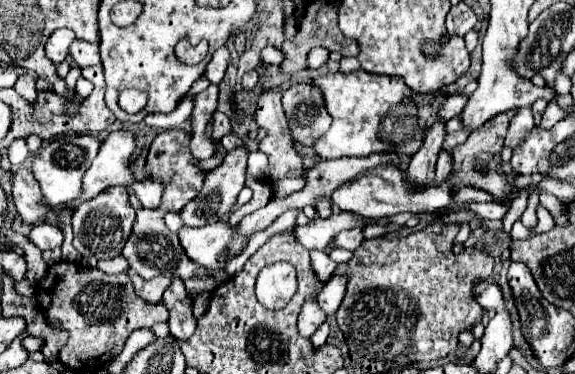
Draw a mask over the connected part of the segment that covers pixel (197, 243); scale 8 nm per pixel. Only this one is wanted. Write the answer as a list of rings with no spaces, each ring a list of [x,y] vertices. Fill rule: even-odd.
[[[216,222],[202,228],[188,228],[184,226],[178,234],[182,248],[186,254],[196,262],[214,272],[218,276],[218,284],[224,284],[230,276],[226,270],[218,268],[218,260],[222,252],[226,250],[226,244],[234,240],[234,232],[238,232],[238,226],[230,228],[230,222]]]

